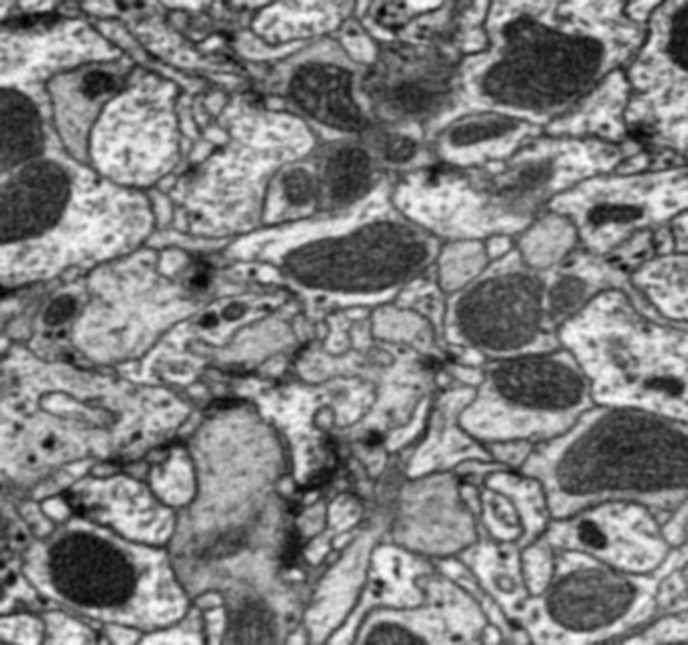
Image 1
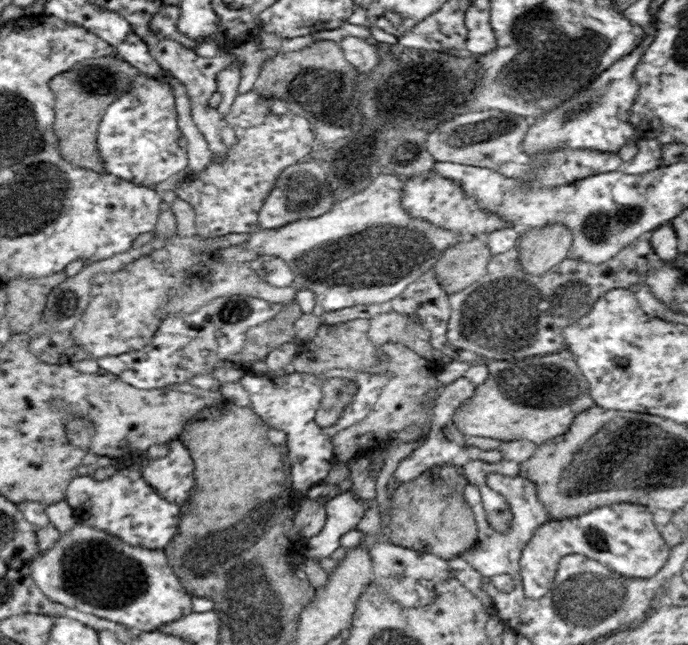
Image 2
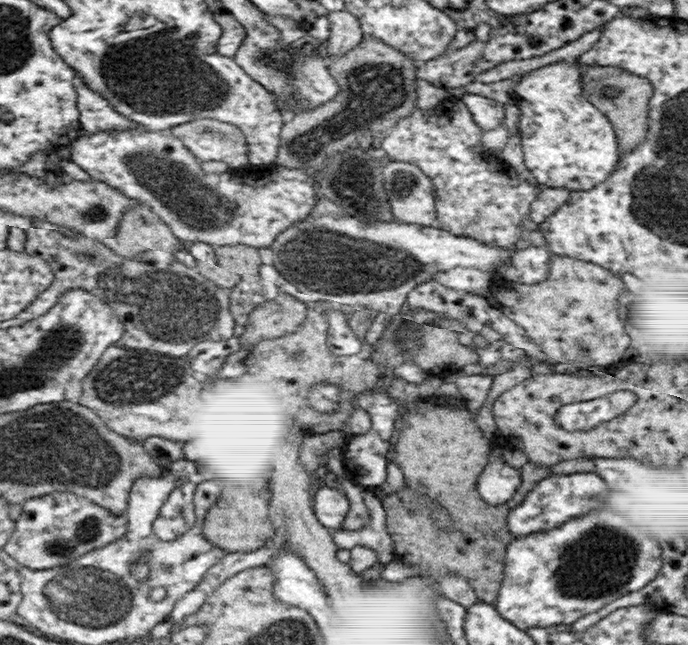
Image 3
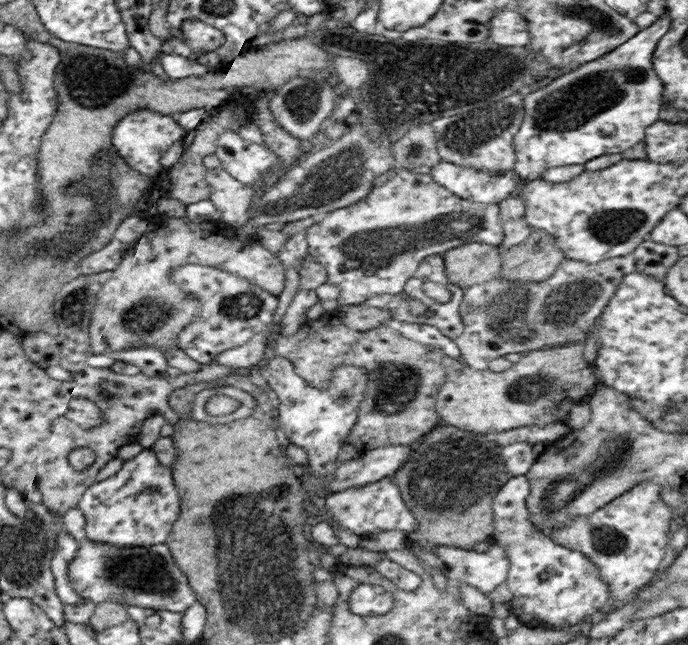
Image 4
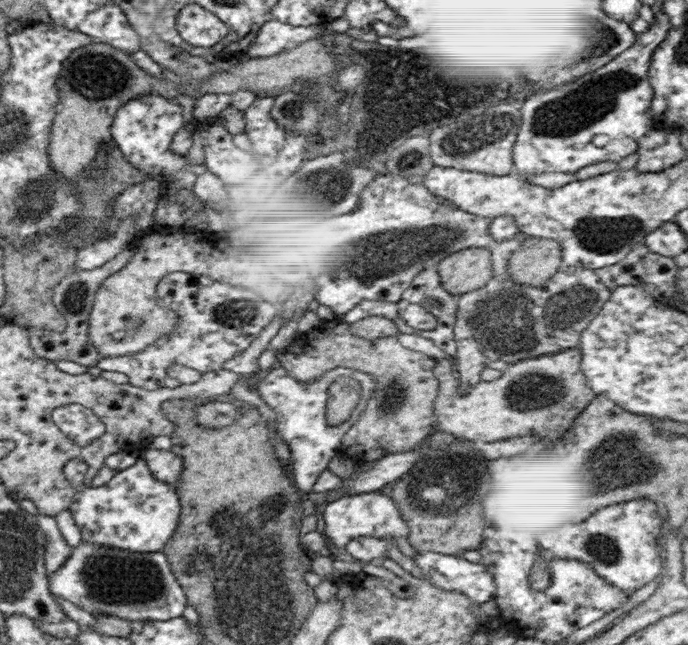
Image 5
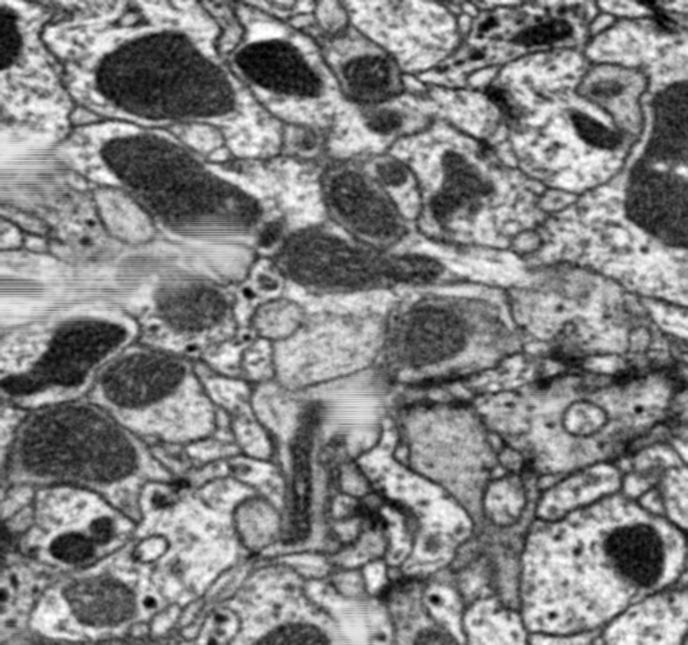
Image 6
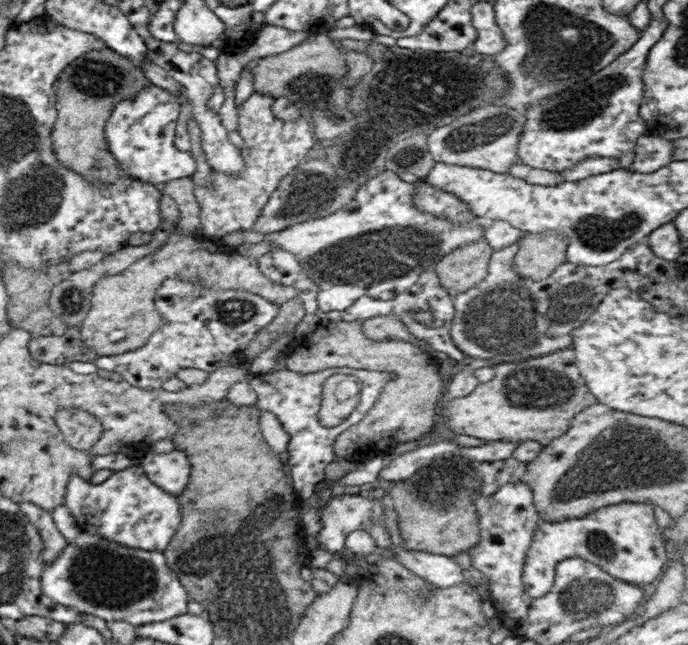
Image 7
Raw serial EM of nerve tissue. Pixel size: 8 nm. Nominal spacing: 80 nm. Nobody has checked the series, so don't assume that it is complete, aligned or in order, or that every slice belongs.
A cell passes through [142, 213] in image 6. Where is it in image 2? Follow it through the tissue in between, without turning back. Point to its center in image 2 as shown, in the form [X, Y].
[540, 248]

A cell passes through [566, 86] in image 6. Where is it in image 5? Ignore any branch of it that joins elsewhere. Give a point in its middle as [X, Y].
[142, 130]

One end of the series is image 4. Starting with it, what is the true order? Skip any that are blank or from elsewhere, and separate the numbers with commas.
4, 5, 7, 2, 1, 3, 6

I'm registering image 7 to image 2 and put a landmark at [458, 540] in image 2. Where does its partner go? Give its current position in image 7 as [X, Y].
[458, 540]

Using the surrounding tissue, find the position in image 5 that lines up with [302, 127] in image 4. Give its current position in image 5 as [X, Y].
[298, 136]

